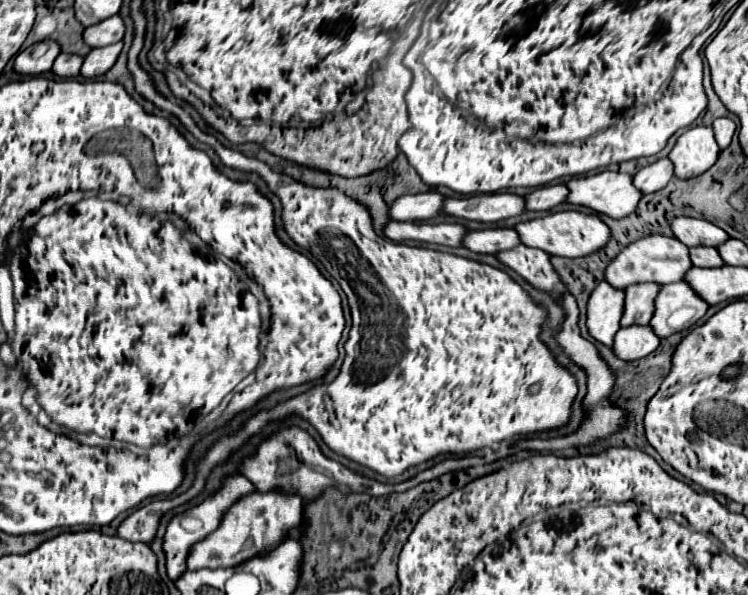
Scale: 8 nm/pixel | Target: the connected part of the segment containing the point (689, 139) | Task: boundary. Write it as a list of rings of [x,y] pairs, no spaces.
[[[692,127],[682,133],[670,151],[668,159],[674,163],[678,179],[692,179],[708,171],[718,159],[720,147],[712,135],[712,127]]]

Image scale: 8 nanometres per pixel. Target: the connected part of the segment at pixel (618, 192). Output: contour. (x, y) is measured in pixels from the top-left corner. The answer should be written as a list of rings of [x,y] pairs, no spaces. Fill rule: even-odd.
[[[602,171],[596,175],[570,179],[566,187],[568,203],[588,207],[594,213],[602,213],[612,219],[622,219],[634,213],[642,197],[642,193],[634,189],[630,175],[614,171]]]

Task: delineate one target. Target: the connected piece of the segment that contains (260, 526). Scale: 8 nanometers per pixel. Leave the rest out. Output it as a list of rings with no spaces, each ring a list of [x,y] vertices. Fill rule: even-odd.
[[[270,489],[266,493],[252,491],[240,497],[224,515],[216,531],[206,535],[202,541],[190,547],[186,569],[196,571],[202,567],[208,569],[224,569],[234,567],[256,553],[260,553],[266,545],[278,543],[282,533],[290,533],[302,523],[302,497],[298,493],[286,493],[282,489]]]

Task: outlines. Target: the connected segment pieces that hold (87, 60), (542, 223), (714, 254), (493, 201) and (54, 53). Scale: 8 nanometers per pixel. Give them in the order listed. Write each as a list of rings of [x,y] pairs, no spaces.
[[[114,43],[114,45],[108,45],[108,47],[92,49],[88,53],[88,57],[84,57],[84,65],[80,69],[80,75],[84,75],[84,77],[104,75],[116,63],[120,51],[122,51],[122,43]]]
[[[578,211],[550,213],[550,215],[540,217],[540,219],[524,221],[524,223],[516,225],[516,231],[518,231],[520,241],[524,245],[534,247],[534,249],[542,249],[548,255],[568,257],[568,259],[586,257],[586,255],[602,249],[602,245],[606,245],[606,241],[610,239],[608,227],[596,215],[586,215],[586,213],[578,213]]]
[[[692,247],[690,259],[694,267],[722,267],[724,265],[718,249],[714,247]]]
[[[484,193],[474,195],[466,199],[444,199],[442,213],[456,217],[456,219],[468,219],[468,221],[480,221],[480,223],[496,223],[508,217],[516,217],[524,211],[524,197],[512,195],[512,193]]]
[[[40,41],[24,51],[20,51],[14,59],[14,71],[20,75],[40,75],[50,71],[54,59],[58,57],[60,49],[56,41]]]

